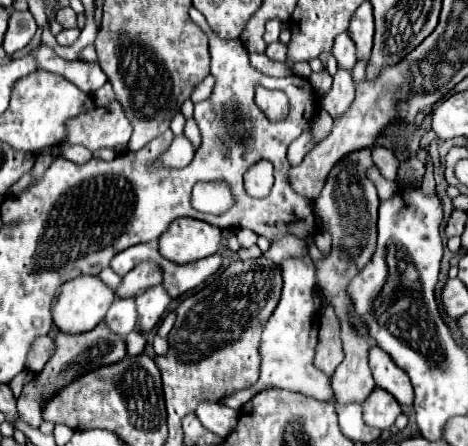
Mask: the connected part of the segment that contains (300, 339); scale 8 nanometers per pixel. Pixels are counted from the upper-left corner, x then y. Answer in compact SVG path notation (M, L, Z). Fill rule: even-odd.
M307 255L301 259L283 261L281 267L283 267L283 295L263 331L261 377L249 389L235 391L221 399L225 405L229 405L233 409L241 409L255 393L269 389L269 387L281 387L281 389L305 393L305 395L311 395L311 397L323 399L323 401L335 401L335 395L331 389L331 379L327 375L323 375L317 367L313 367L313 355L315 355L317 331L319 331L319 323L315 323L317 313L313 307L313 289L317 287L313 261Z

